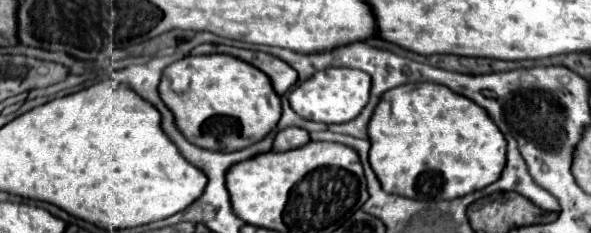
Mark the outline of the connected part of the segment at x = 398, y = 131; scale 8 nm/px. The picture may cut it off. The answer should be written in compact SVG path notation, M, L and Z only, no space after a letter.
M414 82L382 94L370 122L370 166L390 194L454 200L500 178L506 140L484 108L434 82Z

